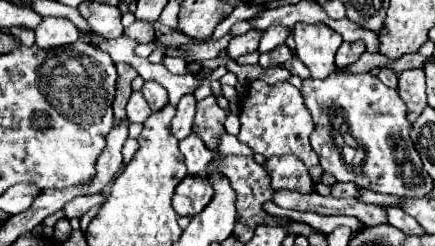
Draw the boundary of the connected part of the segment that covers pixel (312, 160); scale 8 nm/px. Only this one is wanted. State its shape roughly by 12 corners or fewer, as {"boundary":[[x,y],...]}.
{"boundary":[[253,80],[237,138],[265,158],[293,154],[315,184],[323,168],[301,92]]}

